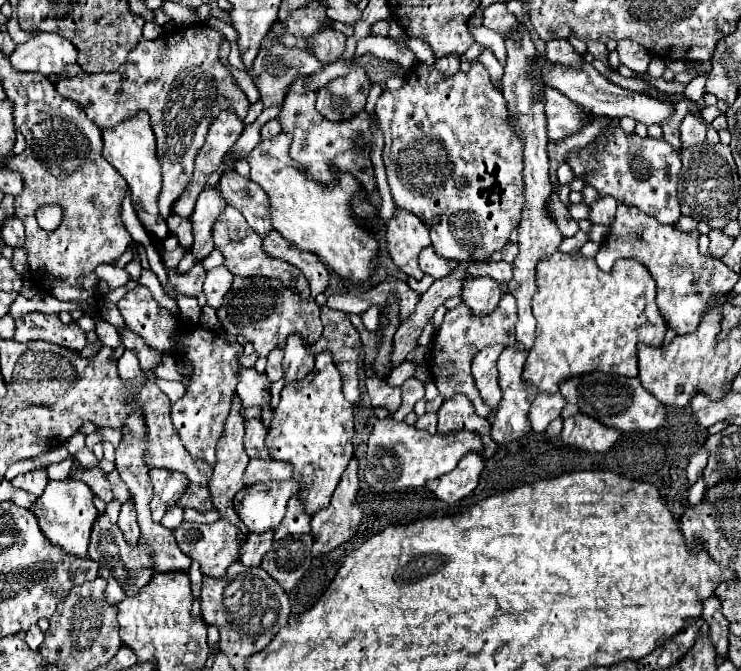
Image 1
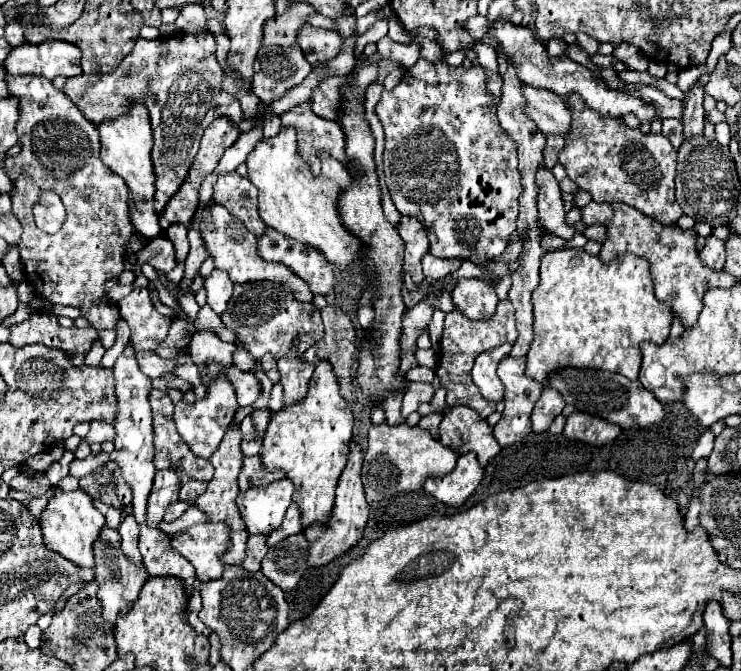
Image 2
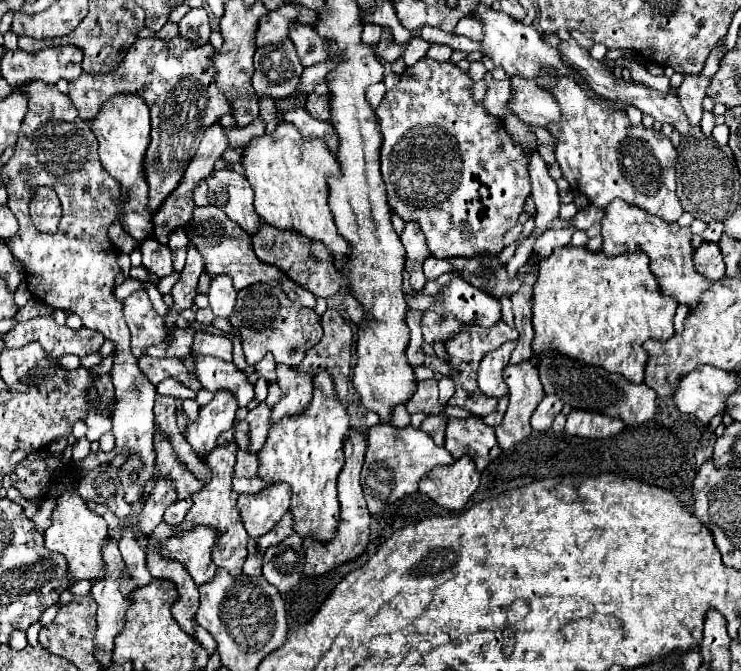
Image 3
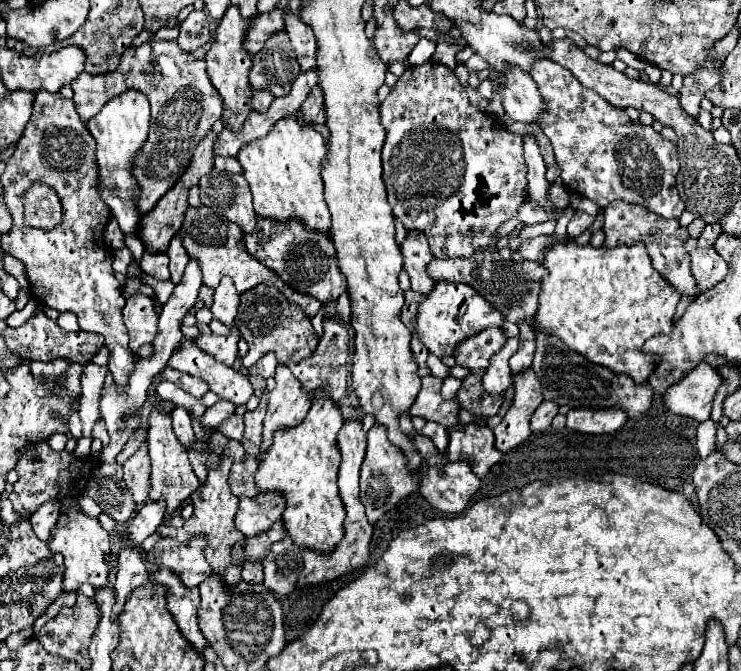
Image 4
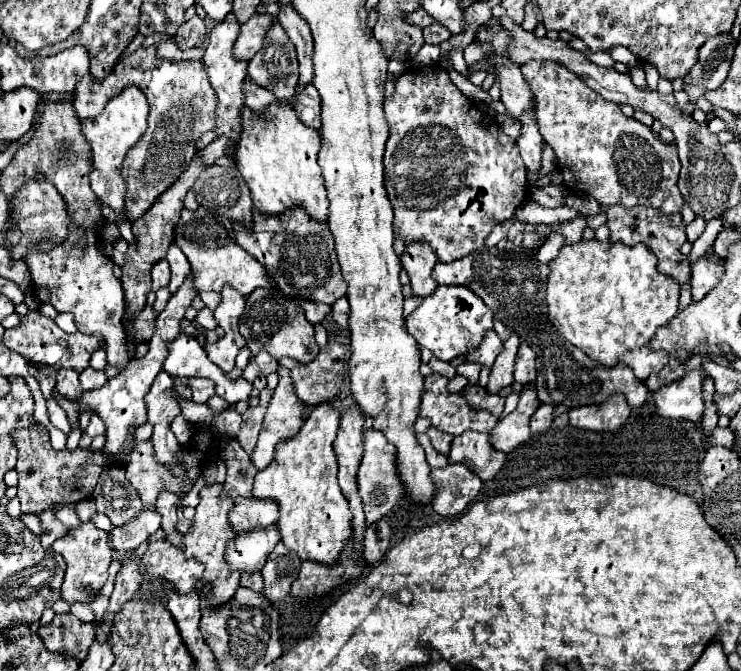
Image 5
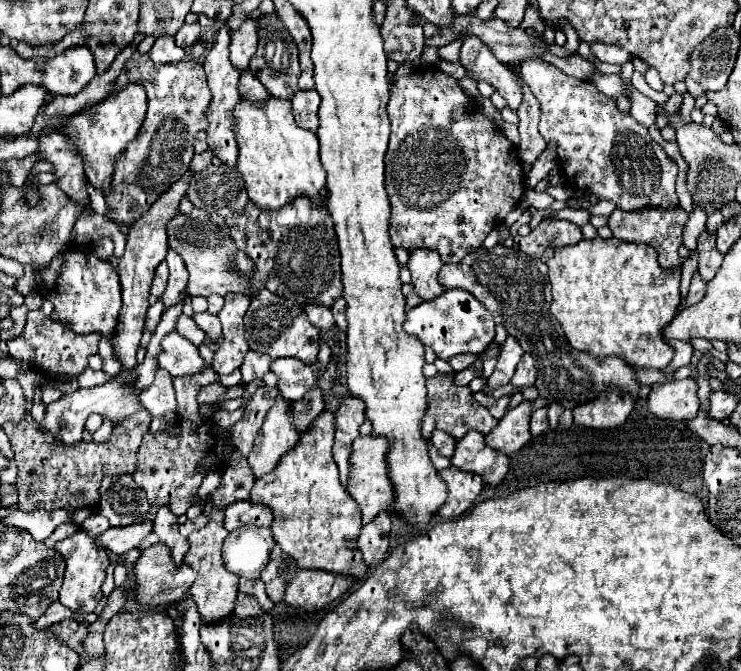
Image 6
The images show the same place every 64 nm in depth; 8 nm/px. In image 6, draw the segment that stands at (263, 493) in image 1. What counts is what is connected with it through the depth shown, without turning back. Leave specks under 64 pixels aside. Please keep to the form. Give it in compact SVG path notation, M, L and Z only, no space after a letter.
M238 500L226 506L224 528L228 532L238 530L240 526L270 526L272 524L272 508L264 508L264 504L252 504L250 500Z

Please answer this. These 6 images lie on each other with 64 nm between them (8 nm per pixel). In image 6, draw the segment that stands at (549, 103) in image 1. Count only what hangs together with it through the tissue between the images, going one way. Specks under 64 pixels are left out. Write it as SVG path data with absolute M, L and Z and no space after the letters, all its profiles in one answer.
M470 36L466 42L462 42L460 50L460 62L462 66L476 78L490 82L506 100L510 110L518 110L522 104L522 82L512 72L510 64L504 64L492 56L492 50L476 40L476 36Z

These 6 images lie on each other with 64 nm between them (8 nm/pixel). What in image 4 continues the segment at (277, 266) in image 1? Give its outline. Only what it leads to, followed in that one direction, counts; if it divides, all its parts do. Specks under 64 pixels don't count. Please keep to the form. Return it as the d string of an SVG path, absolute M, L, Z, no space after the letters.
M198 206L198 208L188 208L184 224L180 228L180 236L184 242L186 252L196 258L200 262L202 268L202 282L208 288L216 288L222 276L230 276L236 290L242 294L258 284L266 284L266 286L274 286L278 288L290 302L300 304L300 308L312 318L318 310L320 310L320 302L314 296L304 296L302 292L296 292L294 288L288 288L284 284L284 280L280 280L280 276L276 276L276 272L272 272L270 268L264 268L264 264L260 264L252 254L248 254L248 250L244 248L242 240L244 240L244 232L240 230L240 226L224 220L224 216L220 216L214 208L208 206Z

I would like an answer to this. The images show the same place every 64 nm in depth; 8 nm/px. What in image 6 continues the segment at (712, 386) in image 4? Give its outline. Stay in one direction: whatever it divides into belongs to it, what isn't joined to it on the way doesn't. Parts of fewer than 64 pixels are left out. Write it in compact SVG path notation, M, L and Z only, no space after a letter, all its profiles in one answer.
M690 376L668 384L656 384L648 396L648 410L664 420L692 420L700 410L696 392L698 382Z

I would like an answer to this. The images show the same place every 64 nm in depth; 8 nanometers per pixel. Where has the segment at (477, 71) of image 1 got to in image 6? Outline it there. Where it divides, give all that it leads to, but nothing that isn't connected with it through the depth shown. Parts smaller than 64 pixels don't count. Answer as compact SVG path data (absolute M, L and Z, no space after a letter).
M422 66L416 68L412 74L398 78L392 86L390 86L390 102L388 102L388 116L390 116L390 124L392 124L392 134L390 134L390 144L388 144L388 152L386 152L386 192L392 204L392 216L390 216L390 238L392 244L396 248L404 248L404 250L412 250L412 248L430 248L436 250L442 258L444 264L456 264L460 262L468 252L476 250L482 246L484 238L490 234L490 230L496 226L496 222L504 222L504 218L508 216L510 210L514 210L514 206L520 204L522 196L524 196L524 168L518 160L518 152L516 146L504 136L504 132L492 122L488 120L478 106L460 90L458 82L454 76L442 72L436 66Z

